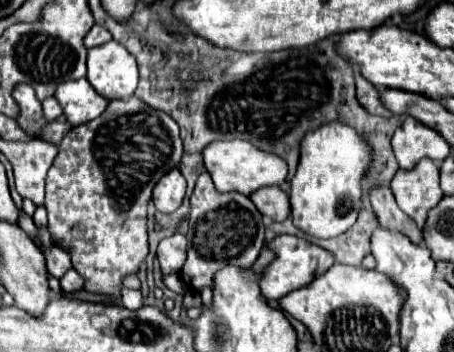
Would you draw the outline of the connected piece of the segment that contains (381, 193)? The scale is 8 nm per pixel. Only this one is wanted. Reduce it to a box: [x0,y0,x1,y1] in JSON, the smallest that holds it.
[370,187,422,245]

